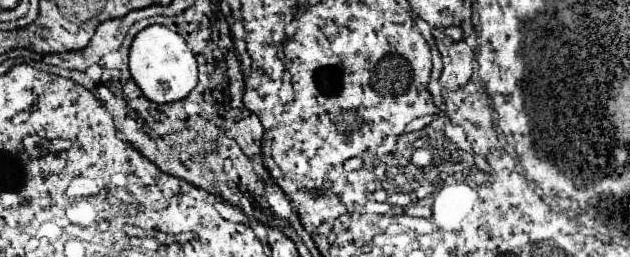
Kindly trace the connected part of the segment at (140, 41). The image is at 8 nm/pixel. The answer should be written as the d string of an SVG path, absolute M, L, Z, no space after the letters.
M161 24L147 26L133 38L129 48L129 72L143 96L155 104L183 100L197 86L195 54L177 32Z

